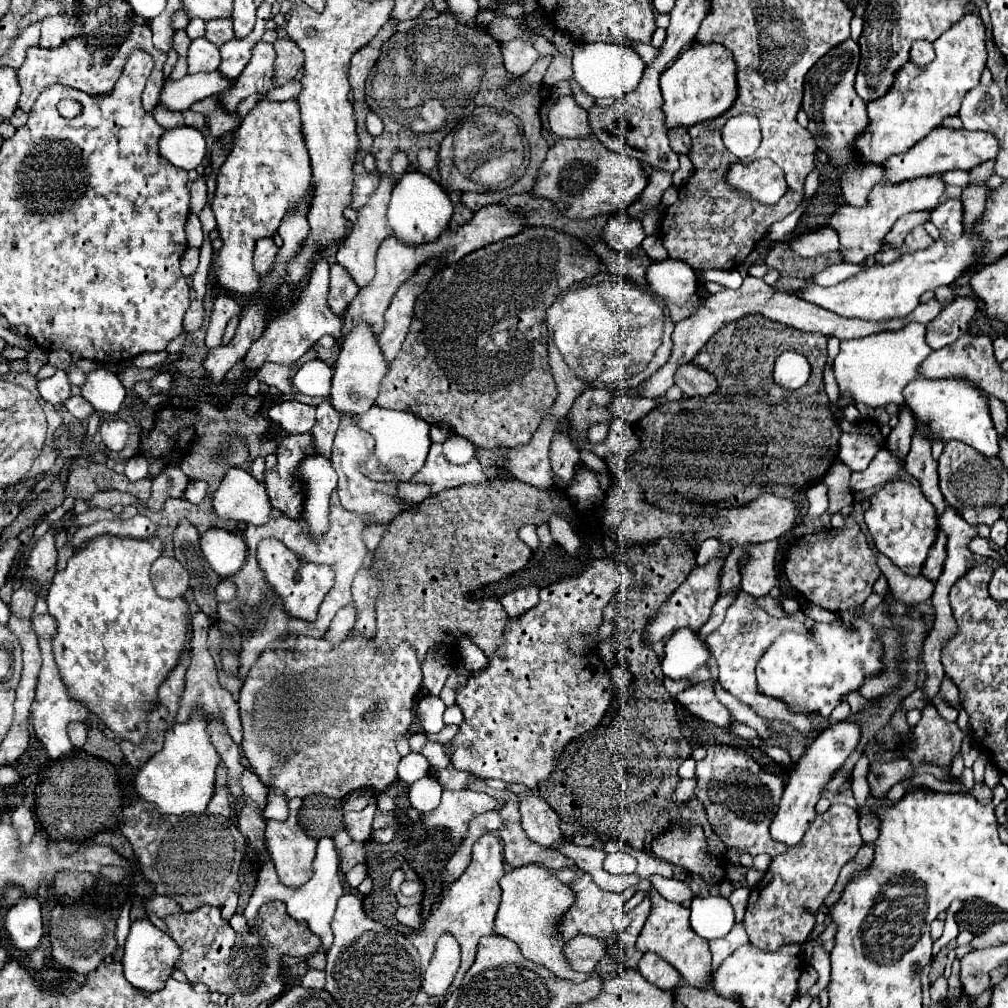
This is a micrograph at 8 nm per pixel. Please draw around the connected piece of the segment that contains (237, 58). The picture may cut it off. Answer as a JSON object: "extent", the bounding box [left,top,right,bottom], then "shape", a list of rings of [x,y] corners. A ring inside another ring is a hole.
{"extent":[219,2,271,78],"shape":[[[263,2],[257,10],[257,26],[253,28],[253,32],[249,36],[245,36],[243,40],[233,38],[227,44],[221,46],[221,66],[219,72],[227,78],[235,78],[239,76],[239,72],[243,72],[243,68],[247,66],[247,62],[251,60],[251,48],[261,40],[263,32],[265,32],[265,24],[271,16],[271,4]]]}

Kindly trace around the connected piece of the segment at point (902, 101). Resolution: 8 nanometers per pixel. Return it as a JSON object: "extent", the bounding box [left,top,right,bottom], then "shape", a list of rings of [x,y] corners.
{"extent":[855,14,987,164],"shape":[[[965,14],[963,18],[959,18],[959,22],[943,32],[933,42],[933,46],[937,56],[929,66],[917,68],[915,64],[907,62],[897,72],[895,86],[881,100],[867,104],[867,116],[871,124],[855,144],[855,152],[859,152],[863,160],[871,160],[871,164],[881,164],[893,154],[907,152],[933,128],[937,128],[943,118],[955,116],[965,94],[979,84],[981,72],[987,64],[985,26],[979,14]]]}

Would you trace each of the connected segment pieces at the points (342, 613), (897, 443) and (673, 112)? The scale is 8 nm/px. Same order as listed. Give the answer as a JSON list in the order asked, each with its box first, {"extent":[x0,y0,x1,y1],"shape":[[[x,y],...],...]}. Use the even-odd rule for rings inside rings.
[{"extent":[323,604,355,646],"shape":[[[349,604],[337,612],[337,616],[333,618],[333,622],[323,638],[329,640],[331,646],[339,646],[339,642],[349,634],[353,622],[355,622],[355,608],[353,608],[353,604]]]},{"extent":[885,408,915,460],"shape":[[[903,408],[899,412],[899,424],[891,430],[891,434],[887,436],[887,444],[885,448],[889,448],[891,452],[895,452],[895,456],[899,456],[899,460],[905,460],[909,448],[911,448],[911,438],[915,432],[915,420],[913,414]]]},{"extent":[661,42,737,128],"shape":[[[693,42],[693,48],[685,50],[667,72],[661,74],[661,92],[663,92],[663,114],[665,128],[693,126],[703,120],[713,120],[727,112],[737,98],[737,66],[733,54],[719,44],[699,44]]]}]

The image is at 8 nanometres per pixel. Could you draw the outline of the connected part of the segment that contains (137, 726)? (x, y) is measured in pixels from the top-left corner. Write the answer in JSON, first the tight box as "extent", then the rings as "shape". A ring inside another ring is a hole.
{"extent":[47,534,187,744],"shape":[[[111,534],[95,536],[69,558],[63,572],[53,576],[47,596],[49,614],[57,622],[57,634],[51,640],[53,656],[69,696],[99,716],[99,720],[113,730],[115,738],[133,744],[141,744],[147,738],[147,718],[157,706],[157,690],[187,650],[187,602],[183,598],[161,598],[149,576],[151,564],[161,556],[163,548],[163,540],[155,536],[147,540]]]}

